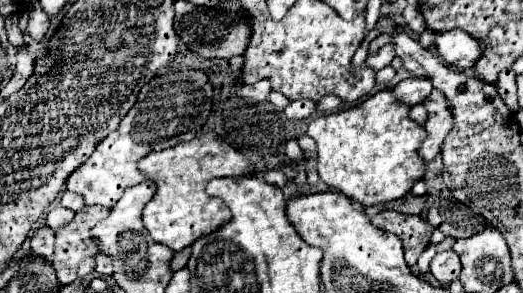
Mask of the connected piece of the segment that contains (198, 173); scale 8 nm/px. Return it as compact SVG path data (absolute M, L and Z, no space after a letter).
M206 133L194 137L192 141L184 141L162 151L152 151L138 161L138 171L142 171L146 179L156 185L154 197L142 211L142 223L146 231L156 243L170 247L172 251L180 251L230 219L230 209L226 203L206 195L206 181L214 177L250 175L254 173L254 167L216 133Z

